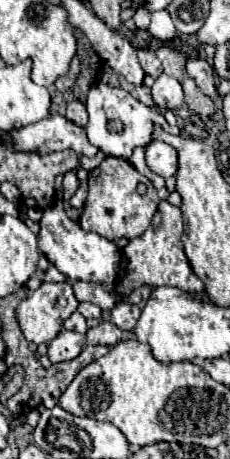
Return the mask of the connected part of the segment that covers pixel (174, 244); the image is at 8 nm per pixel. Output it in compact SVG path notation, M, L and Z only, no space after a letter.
M160 202L158 216L154 218L154 226L150 226L142 236L130 240L128 246L124 248L124 256L126 256L128 264L126 264L126 274L122 276L116 290L120 294L130 294L132 290L136 290L140 286L152 286L152 288L176 286L176 288L180 288L184 292L192 292L192 294L202 292L204 284L192 272L188 258L184 254L182 234L184 234L184 220L182 220L180 208L172 206L168 202Z

